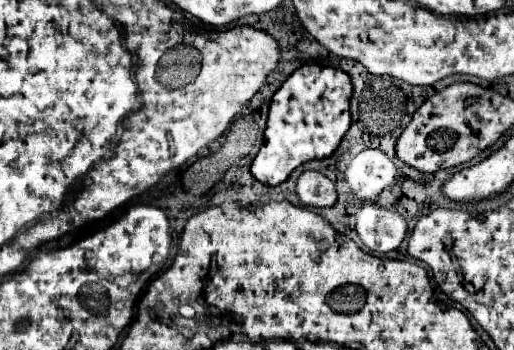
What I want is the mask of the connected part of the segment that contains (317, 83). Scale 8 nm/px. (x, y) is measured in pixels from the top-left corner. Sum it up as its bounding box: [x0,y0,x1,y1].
[252,64,352,186]

